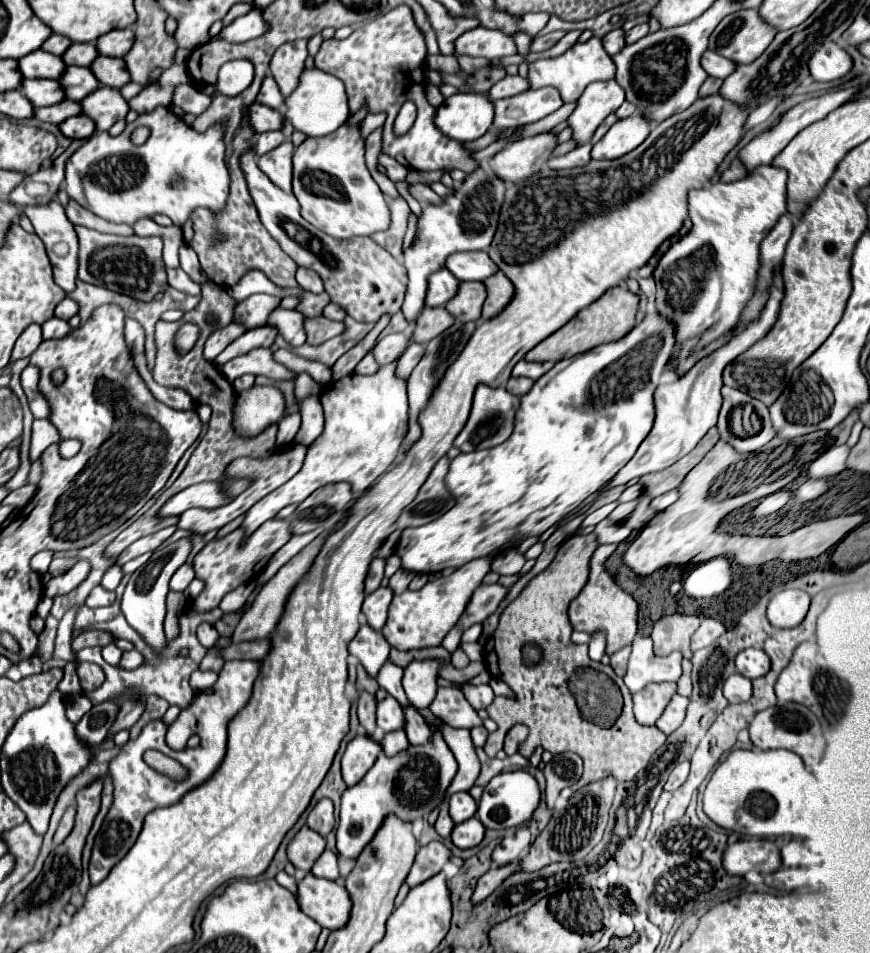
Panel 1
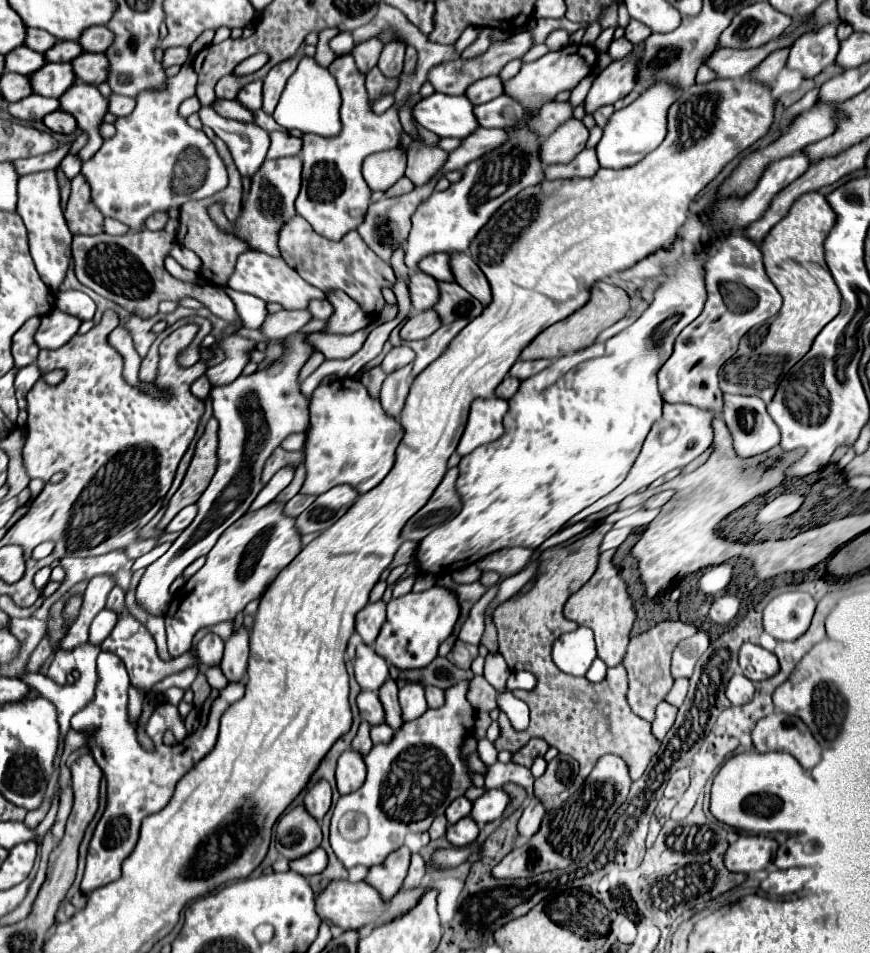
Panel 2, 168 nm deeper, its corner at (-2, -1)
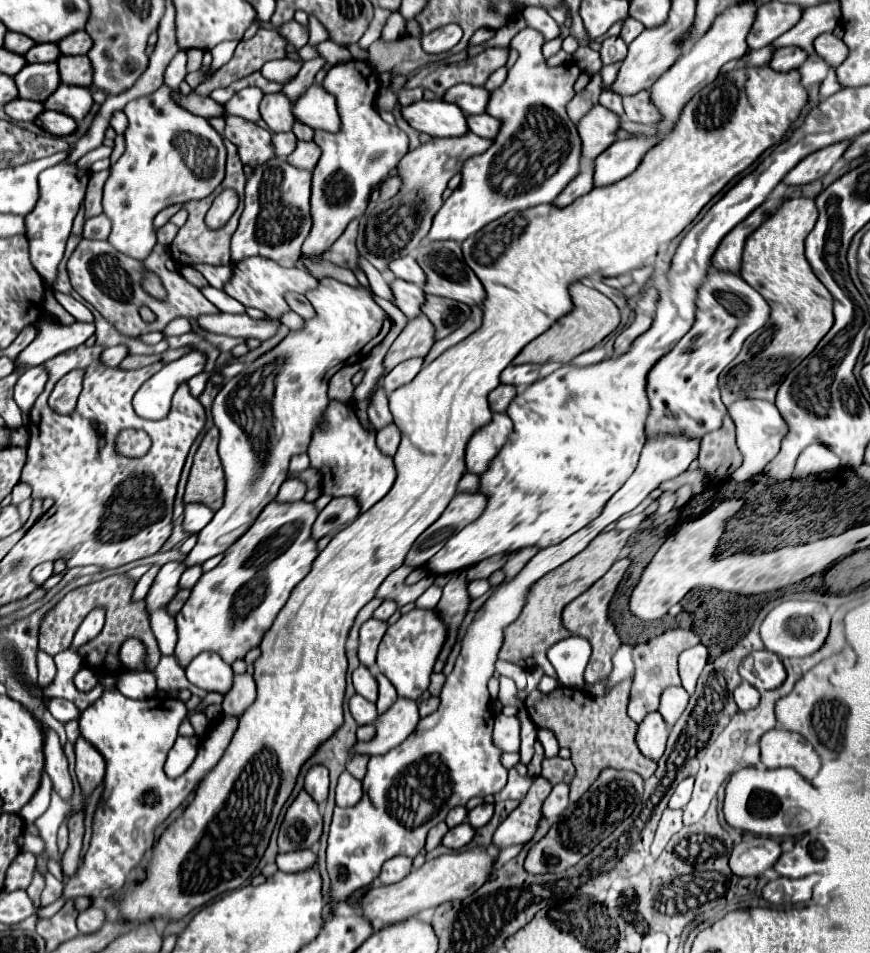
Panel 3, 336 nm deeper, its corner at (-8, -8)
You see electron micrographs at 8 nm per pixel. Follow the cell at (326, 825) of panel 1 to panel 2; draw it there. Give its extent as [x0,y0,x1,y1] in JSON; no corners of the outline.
[305,780,331,820]

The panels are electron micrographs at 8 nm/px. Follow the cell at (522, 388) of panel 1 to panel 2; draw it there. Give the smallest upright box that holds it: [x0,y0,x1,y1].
[495,376,519,400]

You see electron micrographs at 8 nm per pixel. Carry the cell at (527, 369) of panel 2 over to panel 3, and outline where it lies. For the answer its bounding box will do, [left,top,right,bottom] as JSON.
[501,365,539,387]

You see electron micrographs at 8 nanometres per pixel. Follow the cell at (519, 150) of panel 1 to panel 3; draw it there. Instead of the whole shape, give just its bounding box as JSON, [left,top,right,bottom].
[577,107,619,161]

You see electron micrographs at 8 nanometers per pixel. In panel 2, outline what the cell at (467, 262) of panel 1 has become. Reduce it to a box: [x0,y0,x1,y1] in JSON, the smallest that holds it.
[417,254,451,282]

